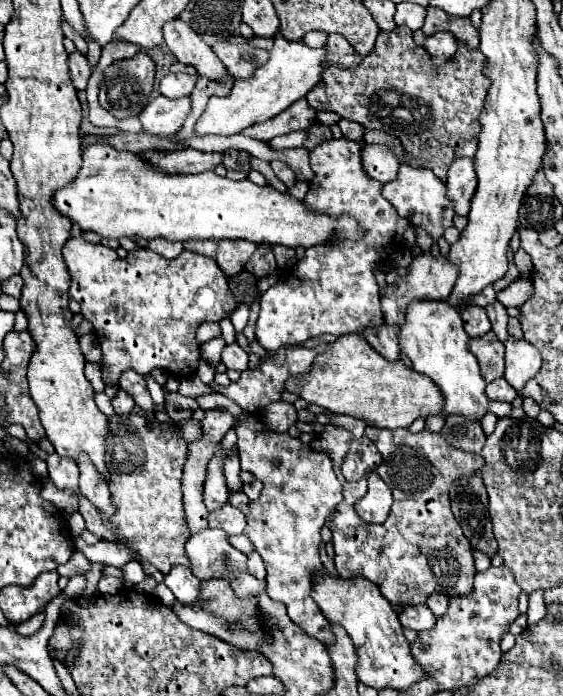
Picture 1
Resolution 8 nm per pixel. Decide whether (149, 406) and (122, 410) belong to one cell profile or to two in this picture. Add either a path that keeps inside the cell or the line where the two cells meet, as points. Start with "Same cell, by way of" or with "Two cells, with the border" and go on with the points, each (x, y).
Two cells, with the border (120, 389), (127, 392), (127, 394), (130, 397), (133, 397), (133, 400), (135, 401), (136, 405)

